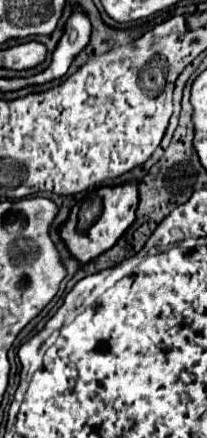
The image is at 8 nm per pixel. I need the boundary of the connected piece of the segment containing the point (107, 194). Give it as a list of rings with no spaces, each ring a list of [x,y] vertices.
[[[126,181],[122,185],[104,185],[98,189],[98,195],[102,197],[104,201],[104,211],[102,215],[98,217],[98,221],[86,229],[86,231],[78,231],[76,229],[76,221],[70,213],[70,219],[66,221],[66,225],[60,229],[60,235],[62,239],[66,241],[70,253],[80,261],[80,263],[88,263],[92,259],[96,259],[98,255],[102,255],[104,251],[108,251],[110,247],[114,247],[114,243],[120,239],[120,235],[134,223],[136,219],[136,207],[138,207],[138,181]]]

